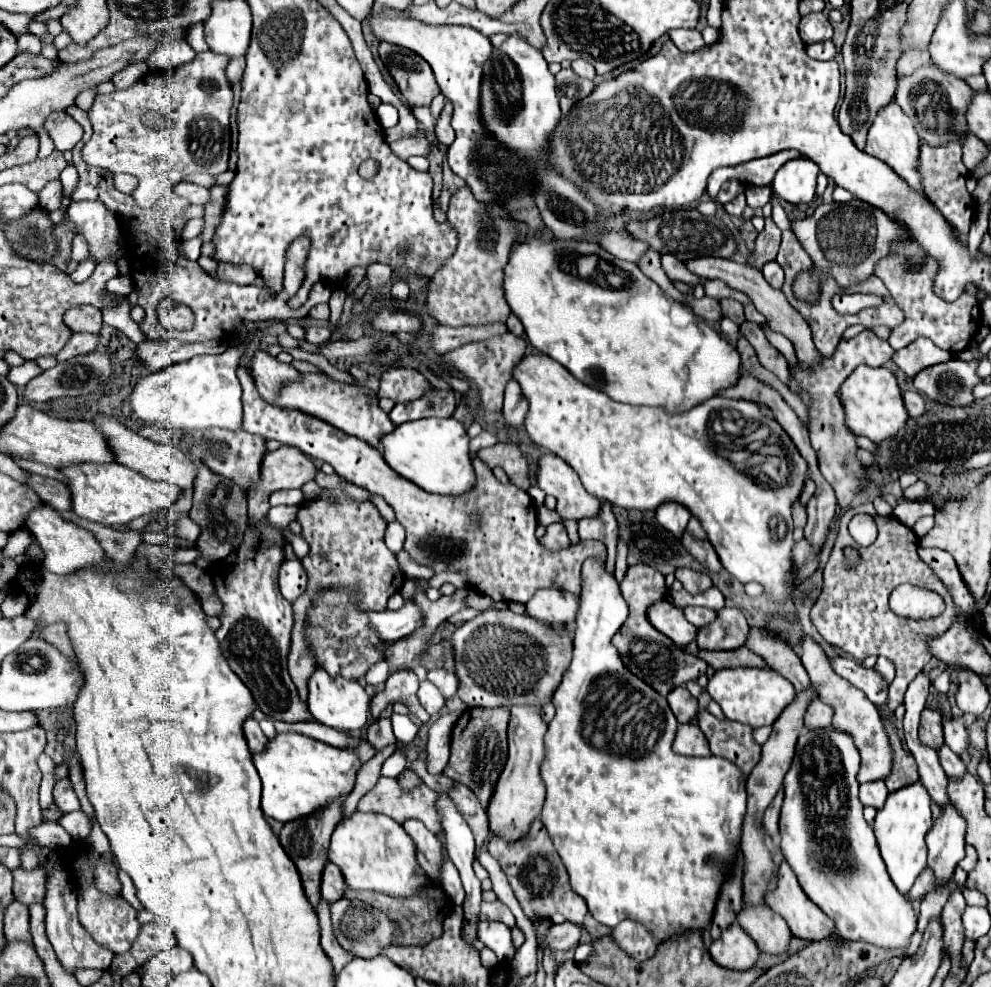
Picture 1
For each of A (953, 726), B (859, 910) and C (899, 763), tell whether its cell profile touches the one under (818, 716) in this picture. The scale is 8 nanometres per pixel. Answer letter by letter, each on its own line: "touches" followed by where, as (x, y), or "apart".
A: apart
B: touches (818, 729)
C: apart

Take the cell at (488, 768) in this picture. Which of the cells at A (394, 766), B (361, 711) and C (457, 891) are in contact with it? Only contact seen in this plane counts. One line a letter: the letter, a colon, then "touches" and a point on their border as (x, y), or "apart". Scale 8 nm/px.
A: apart
B: apart
C: apart

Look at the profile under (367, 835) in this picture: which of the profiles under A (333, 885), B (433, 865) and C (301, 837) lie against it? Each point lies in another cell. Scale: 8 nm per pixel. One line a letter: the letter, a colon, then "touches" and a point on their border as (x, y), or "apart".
A: touches (341, 873)
B: touches (416, 852)
C: touches (330, 839)

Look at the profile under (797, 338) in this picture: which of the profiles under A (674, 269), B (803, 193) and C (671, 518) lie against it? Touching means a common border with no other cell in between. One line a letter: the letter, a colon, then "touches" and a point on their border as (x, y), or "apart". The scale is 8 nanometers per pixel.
A: touches (691, 272)
B: apart
C: apart

